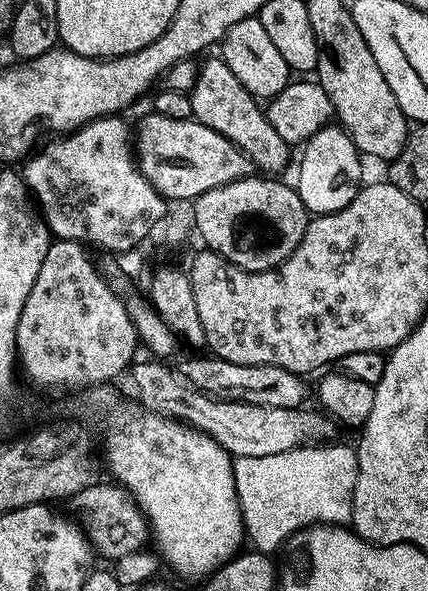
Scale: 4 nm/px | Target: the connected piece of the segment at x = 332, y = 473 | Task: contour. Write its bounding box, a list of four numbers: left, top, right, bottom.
[233,441,359,553]

